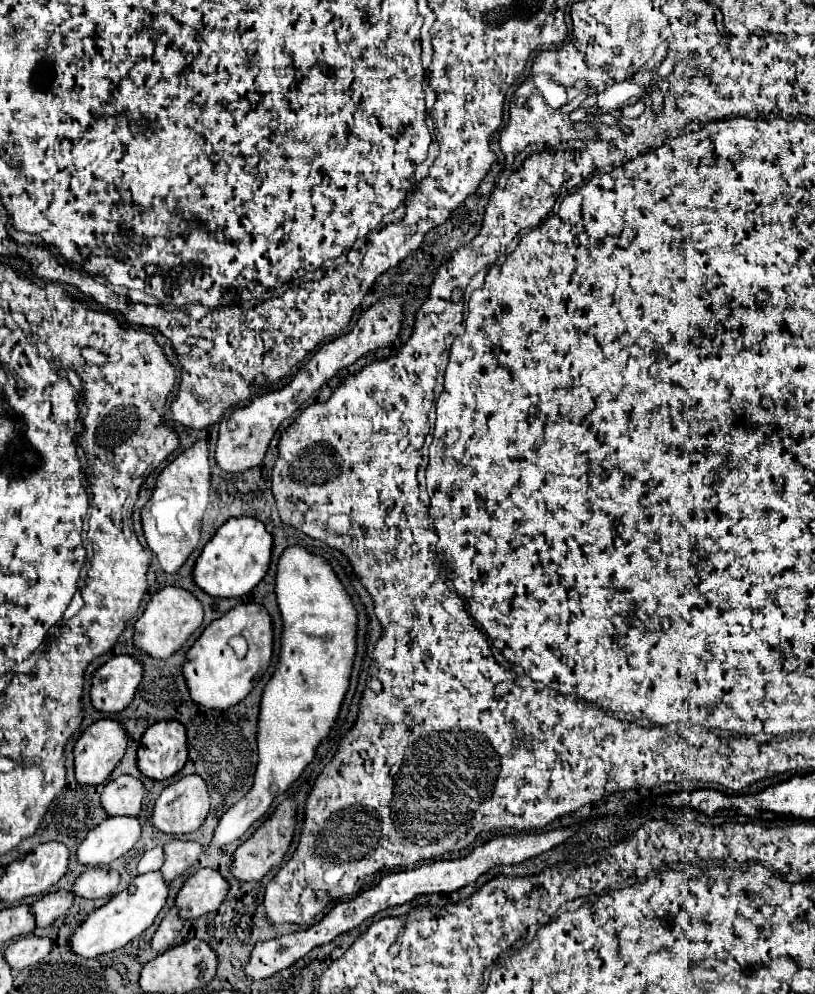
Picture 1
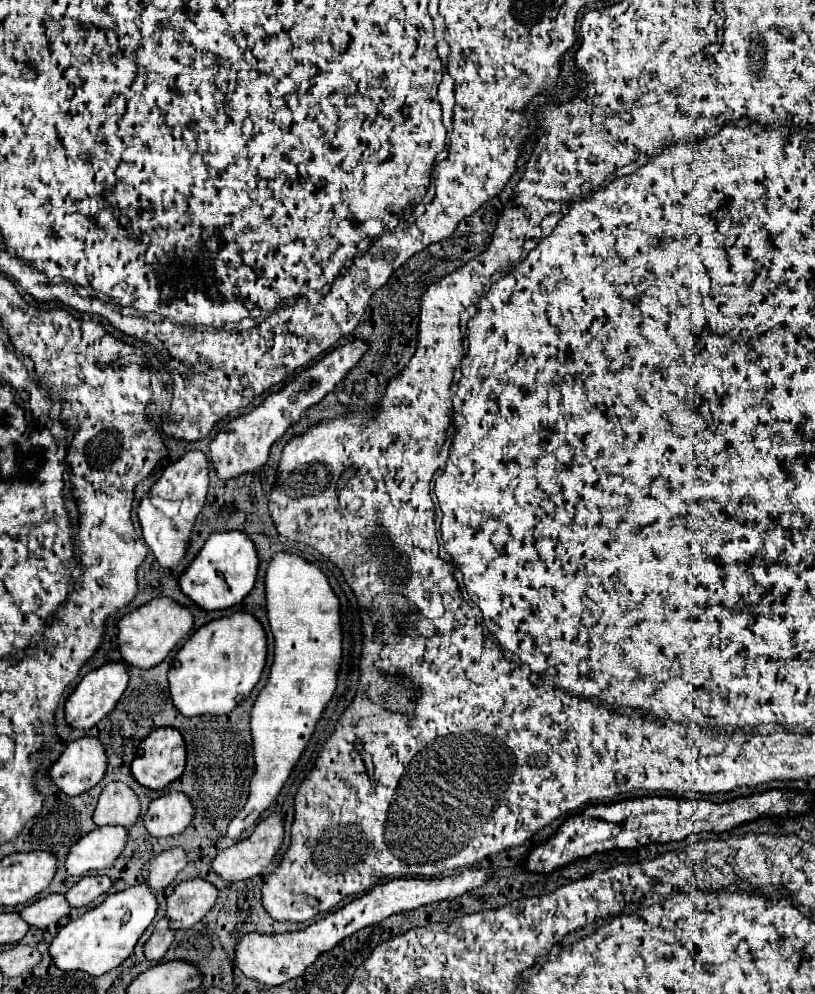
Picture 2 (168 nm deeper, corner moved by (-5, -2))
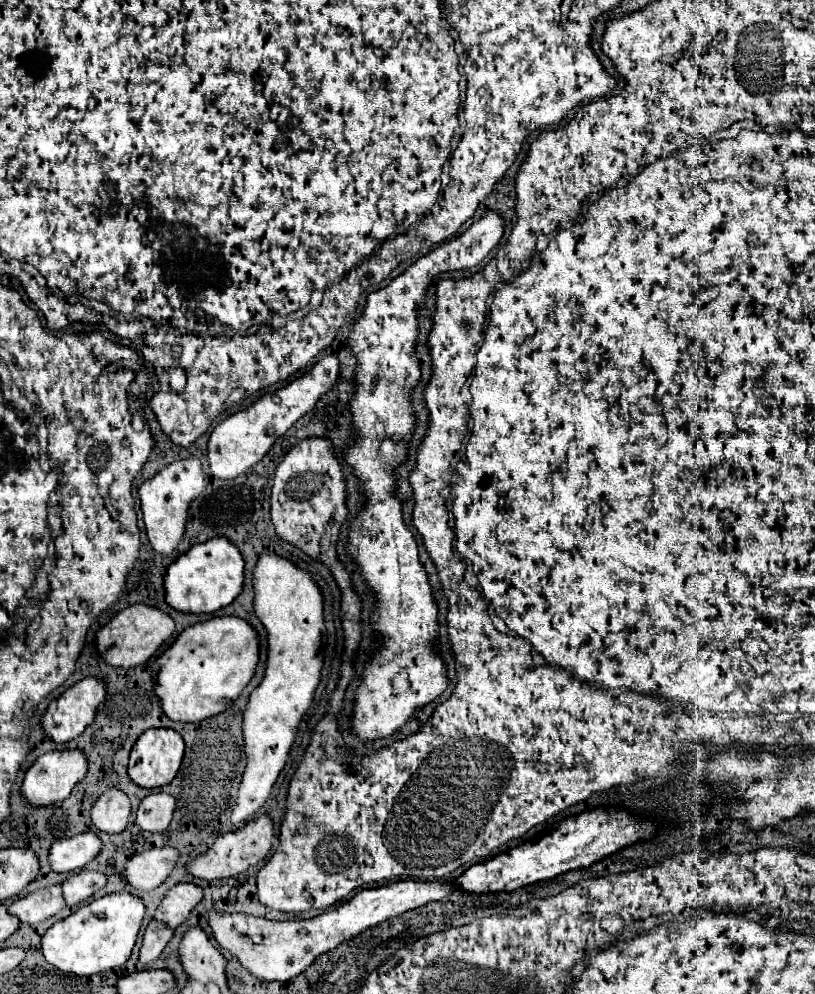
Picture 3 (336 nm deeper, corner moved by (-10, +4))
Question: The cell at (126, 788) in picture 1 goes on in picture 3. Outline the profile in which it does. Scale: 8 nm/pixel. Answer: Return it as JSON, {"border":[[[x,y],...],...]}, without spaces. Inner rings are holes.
{"border":[[[120,790],[104,792],[92,806],[92,824],[106,834],[118,834],[126,828],[132,814],[128,796]]]}

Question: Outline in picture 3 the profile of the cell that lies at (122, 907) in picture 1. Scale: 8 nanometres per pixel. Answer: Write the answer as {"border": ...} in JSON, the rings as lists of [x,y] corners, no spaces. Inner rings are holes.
{"border":[[[124,890],[96,898],[46,930],[46,934],[42,936],[44,960],[54,968],[76,976],[92,976],[120,968],[126,964],[136,944],[144,910],[146,908],[142,900]]]}

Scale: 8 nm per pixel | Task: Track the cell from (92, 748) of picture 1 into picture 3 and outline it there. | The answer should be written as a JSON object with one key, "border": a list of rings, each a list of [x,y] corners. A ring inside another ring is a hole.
{"border":[[[54,750],[48,754],[42,754],[26,772],[24,782],[20,786],[20,794],[22,798],[32,806],[32,808],[44,808],[44,806],[52,806],[56,802],[62,802],[72,788],[84,778],[84,772],[88,772],[86,768],[86,760],[84,756],[80,756],[80,752],[70,752],[70,750]]]}

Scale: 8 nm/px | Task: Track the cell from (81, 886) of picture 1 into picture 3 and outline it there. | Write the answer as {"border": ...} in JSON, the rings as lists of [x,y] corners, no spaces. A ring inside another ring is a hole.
{"border":[[[80,870],[78,874],[72,874],[62,882],[62,898],[68,906],[78,906],[78,902],[86,902],[92,894],[104,888],[104,884],[104,874],[94,870]]]}

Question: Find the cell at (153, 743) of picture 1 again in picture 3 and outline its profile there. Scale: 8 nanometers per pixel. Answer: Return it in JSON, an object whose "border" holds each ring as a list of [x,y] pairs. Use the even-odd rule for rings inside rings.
{"border":[[[154,728],[148,730],[136,740],[132,752],[130,752],[130,764],[128,764],[128,776],[138,784],[140,788],[160,788],[174,780],[184,756],[184,740],[180,734],[168,728]]]}

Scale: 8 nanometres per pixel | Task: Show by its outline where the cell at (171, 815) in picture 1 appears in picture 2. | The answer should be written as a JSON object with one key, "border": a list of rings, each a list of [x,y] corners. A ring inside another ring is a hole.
{"border":[[[169,792],[149,804],[145,814],[145,828],[151,836],[165,838],[181,834],[195,818],[193,802],[183,792]]]}

